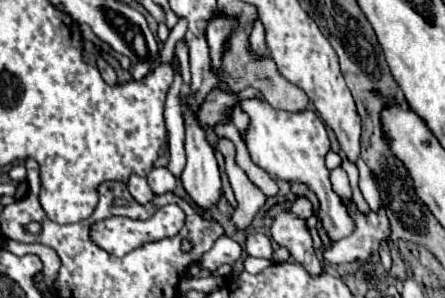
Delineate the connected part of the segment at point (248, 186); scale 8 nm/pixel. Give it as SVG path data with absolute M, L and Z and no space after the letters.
M220 138L218 142L218 150L224 154L226 158L226 174L228 174L228 180L230 180L230 186L236 194L236 200L238 200L238 206L236 206L236 212L232 216L232 224L238 228L238 230L246 230L252 222L252 218L258 214L258 210L264 206L266 202L266 196L248 180L248 176L244 174L244 170L236 164L234 160L234 144L228 140L228 138Z

